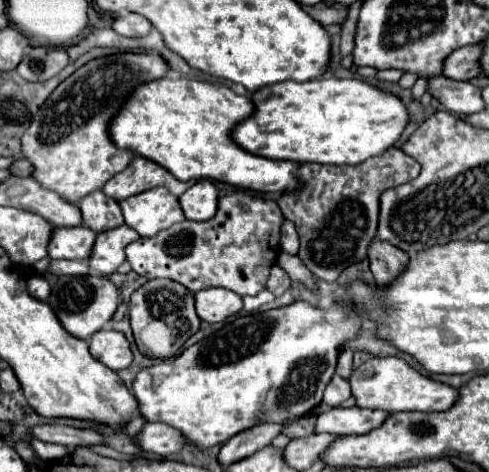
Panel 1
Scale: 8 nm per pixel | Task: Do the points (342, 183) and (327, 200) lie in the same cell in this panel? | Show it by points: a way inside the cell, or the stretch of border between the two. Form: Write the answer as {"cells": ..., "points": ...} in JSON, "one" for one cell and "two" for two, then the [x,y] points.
{"cells":"one","points":[[336,194]]}

